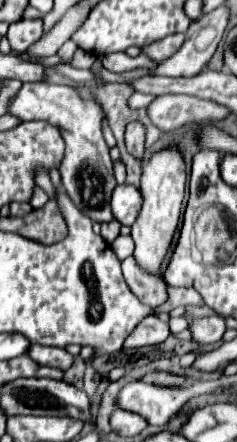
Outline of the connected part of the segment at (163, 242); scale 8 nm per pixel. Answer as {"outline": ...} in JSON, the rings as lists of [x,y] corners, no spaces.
{"outline":[[[166,148],[156,152],[148,164],[142,166],[142,210],[132,224],[132,238],[136,242],[134,258],[142,270],[148,274],[154,274],[162,278],[162,264],[166,260],[166,254],[172,248],[174,234],[178,230],[180,212],[182,212],[182,200],[184,200],[184,182],[186,182],[186,168],[182,162],[182,156],[174,148]]]}

